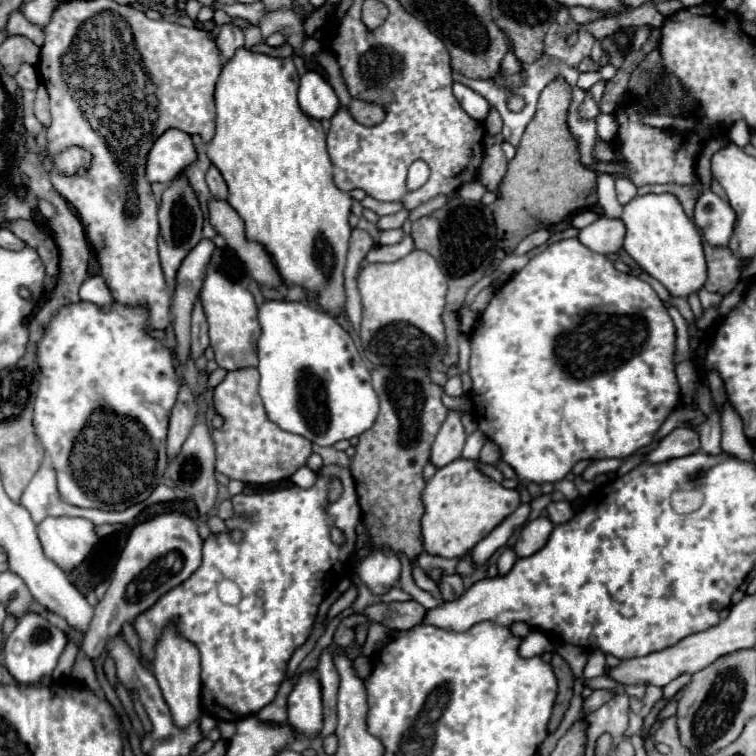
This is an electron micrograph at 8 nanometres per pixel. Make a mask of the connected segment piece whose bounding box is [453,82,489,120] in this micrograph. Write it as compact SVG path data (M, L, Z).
M459 82L453 84L453 94L455 94L455 98L459 100L461 108L463 108L471 118L475 118L475 120L485 120L485 116L487 116L487 112L489 112L489 102L487 102L481 94L477 94L475 90L471 90L469 86L459 84Z

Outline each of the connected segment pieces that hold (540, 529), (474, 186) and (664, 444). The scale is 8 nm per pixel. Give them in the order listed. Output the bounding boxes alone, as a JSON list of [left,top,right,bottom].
[[513,516,553,558],[459,180,486,201],[645,428,699,464]]

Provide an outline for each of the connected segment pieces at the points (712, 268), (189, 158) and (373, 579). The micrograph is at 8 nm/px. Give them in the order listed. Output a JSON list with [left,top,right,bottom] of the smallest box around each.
[[703,242,745,292],[145,130,197,182],[355,548,401,594]]

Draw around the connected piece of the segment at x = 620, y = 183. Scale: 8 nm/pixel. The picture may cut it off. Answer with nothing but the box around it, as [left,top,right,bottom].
[615,178,637,206]

